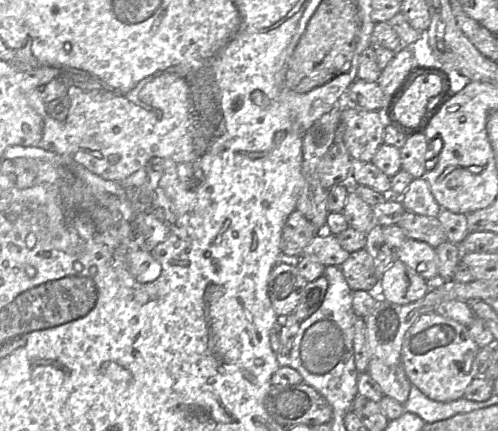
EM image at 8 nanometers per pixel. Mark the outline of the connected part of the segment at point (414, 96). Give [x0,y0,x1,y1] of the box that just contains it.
[389,74,441,128]

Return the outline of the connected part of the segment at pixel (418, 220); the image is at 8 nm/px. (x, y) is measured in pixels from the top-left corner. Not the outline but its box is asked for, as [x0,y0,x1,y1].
[397,211,447,249]

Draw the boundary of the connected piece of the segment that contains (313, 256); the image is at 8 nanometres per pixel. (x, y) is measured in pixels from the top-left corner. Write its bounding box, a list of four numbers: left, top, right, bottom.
[300,231,350,266]

